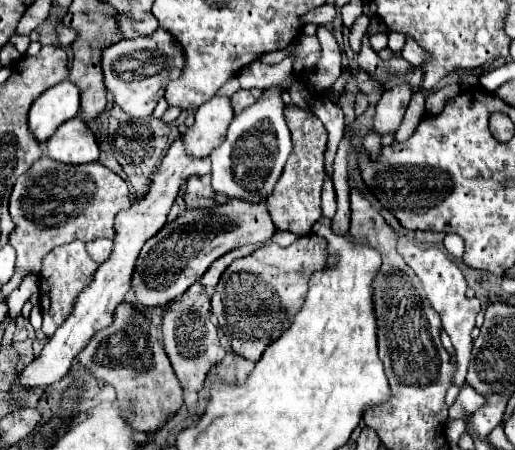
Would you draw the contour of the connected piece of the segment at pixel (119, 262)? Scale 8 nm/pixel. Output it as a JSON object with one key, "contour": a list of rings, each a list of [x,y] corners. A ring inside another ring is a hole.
{"contour":[[[175,140],[171,144],[171,148],[167,150],[161,166],[157,168],[157,172],[151,178],[151,186],[147,190],[147,194],[131,204],[129,210],[123,210],[117,214],[115,218],[115,240],[113,240],[113,252],[111,258],[107,258],[107,262],[103,262],[99,266],[99,270],[95,272],[93,282],[79,294],[77,304],[73,314],[67,318],[67,322],[63,326],[59,326],[59,330],[55,332],[53,338],[49,338],[49,342],[45,344],[41,356],[37,356],[19,376],[19,386],[23,388],[39,388],[39,386],[51,386],[55,382],[59,382],[71,368],[71,362],[77,358],[79,350],[83,350],[83,346],[89,342],[89,338],[101,330],[107,328],[113,320],[113,312],[115,306],[125,300],[125,294],[129,292],[129,284],[131,284],[131,274],[139,256],[139,250],[143,248],[143,244],[157,234],[165,222],[167,222],[167,214],[171,210],[171,204],[175,202],[175,196],[179,194],[179,188],[187,182],[187,178],[191,176],[203,176],[211,172],[211,162],[209,158],[189,158],[183,150],[183,142]]]}

